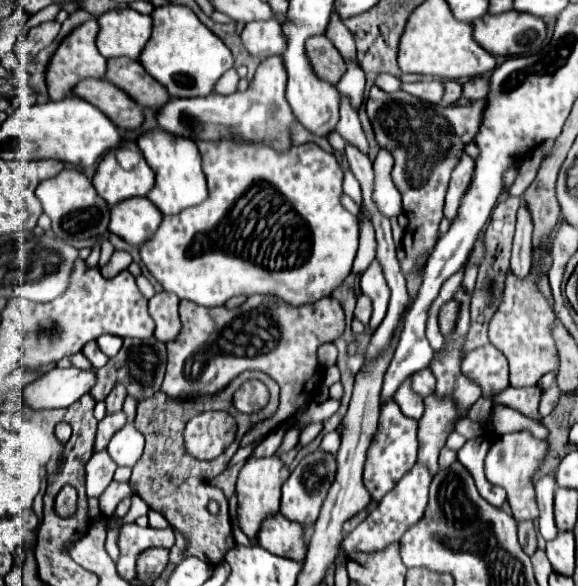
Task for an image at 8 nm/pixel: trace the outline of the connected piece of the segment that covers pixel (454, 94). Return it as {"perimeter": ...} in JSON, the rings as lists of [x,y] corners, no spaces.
{"perimeter":[[[448,80],[444,88],[446,88],[446,90],[444,90],[444,104],[446,104],[446,106],[450,106],[450,104],[456,102],[456,100],[460,100],[460,96],[462,96],[462,84],[460,84],[460,82]]]}

